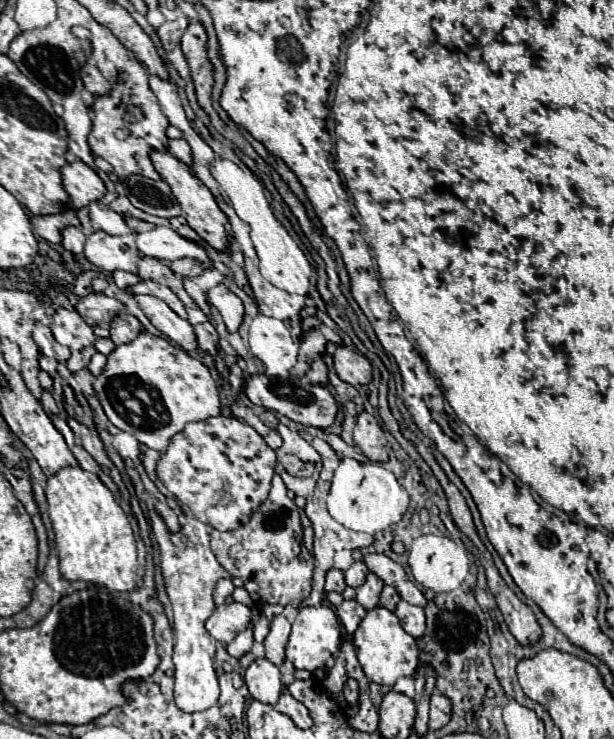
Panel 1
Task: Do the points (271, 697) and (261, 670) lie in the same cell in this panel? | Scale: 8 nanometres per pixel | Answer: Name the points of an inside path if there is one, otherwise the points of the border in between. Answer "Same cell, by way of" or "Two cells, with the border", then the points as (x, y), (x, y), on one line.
Same cell, by way of (264, 684)

